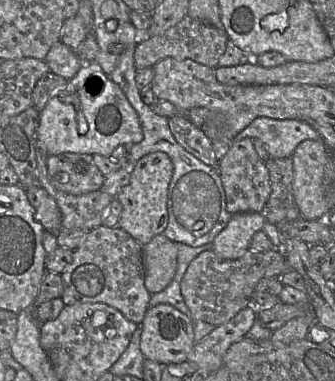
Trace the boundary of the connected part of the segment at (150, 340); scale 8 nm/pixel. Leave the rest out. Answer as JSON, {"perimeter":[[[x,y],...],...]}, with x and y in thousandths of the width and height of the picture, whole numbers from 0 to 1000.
{"perimeter":[[[504,798],[445,806],[421,856],[418,916],[433,942],[481,958],[558,950],[579,892],[579,845]]]}

